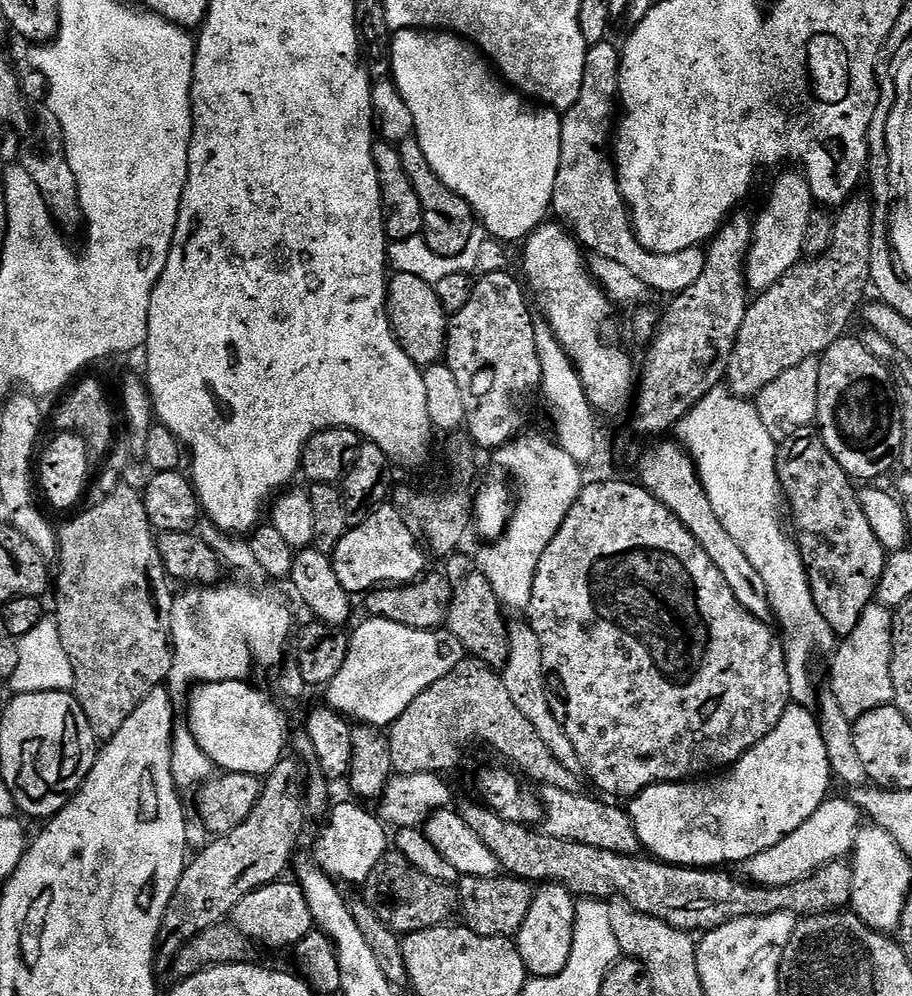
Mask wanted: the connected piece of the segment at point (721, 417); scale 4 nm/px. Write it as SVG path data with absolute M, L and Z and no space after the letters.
M713 390L706 393L689 412L680 419L674 428L675 434L680 435L684 443L683 451L690 457L691 467L698 477L698 483L704 490L704 494L710 502L710 510L722 522L722 526L728 532L728 540L735 543L736 547L744 554L747 567L760 575L764 583L764 592L784 627L788 637L784 640L783 667L792 664L794 672L794 688L789 691L792 699L795 694L804 694L806 682L802 680L802 664L813 667L812 643L816 636L812 633L812 619L817 619L816 601L812 598L812 586L809 573L802 567L802 561L794 551L794 546L784 540L784 528L780 525L780 516L776 513L776 496L778 500L778 481L776 478L776 453L777 441L773 433L763 425L759 414L756 412L755 403L747 399L732 395L726 390Z

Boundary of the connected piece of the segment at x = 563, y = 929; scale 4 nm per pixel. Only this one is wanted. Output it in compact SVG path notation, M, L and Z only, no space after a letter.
M545 884L536 897L531 897L524 913L522 926L516 931L514 947L529 977L556 976L566 966L572 945L572 922L576 904L571 893L556 885Z

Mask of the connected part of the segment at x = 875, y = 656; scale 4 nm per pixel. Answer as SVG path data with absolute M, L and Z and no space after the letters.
M875 602L860 615L859 622L849 636L843 637L840 649L832 660L830 668L830 691L840 713L854 722L858 717L880 706L876 698L887 699L892 695L888 681L892 667L892 622L894 616L887 608Z

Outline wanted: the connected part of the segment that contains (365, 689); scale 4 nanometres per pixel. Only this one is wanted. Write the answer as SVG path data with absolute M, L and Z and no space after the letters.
M364 618L364 621L353 630L352 637L346 640L344 660L340 663L338 674L326 685L327 707L349 721L357 720L354 721L357 725L371 726L376 730L387 729L404 713L406 706L410 706L410 702L418 698L418 694L422 694L427 688L434 686L434 682L446 678L446 674L460 667L460 645L450 643L447 635L439 636L438 633L436 630L423 632L417 628L407 628L398 622Z

